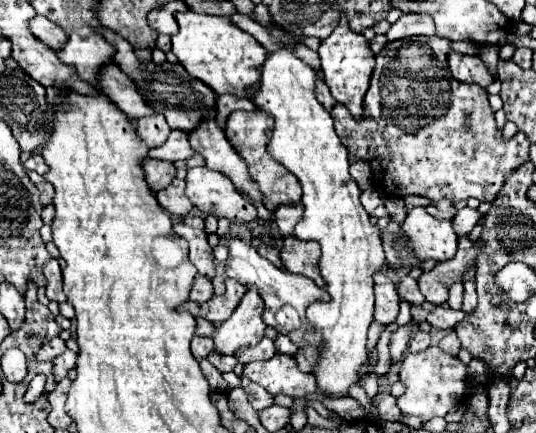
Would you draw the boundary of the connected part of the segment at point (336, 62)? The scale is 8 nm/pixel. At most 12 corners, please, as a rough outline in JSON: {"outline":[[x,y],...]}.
{"outline":[[345,16],[321,42],[321,70],[353,118],[373,72],[373,52]]}

